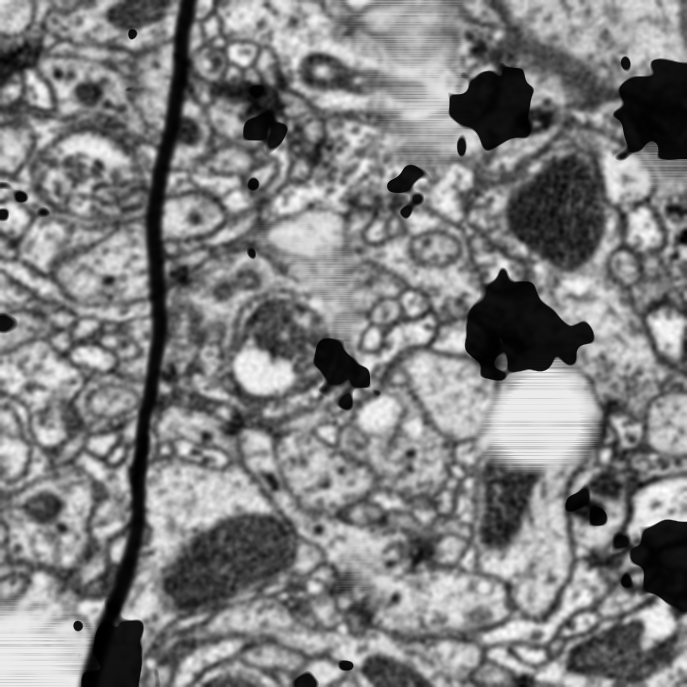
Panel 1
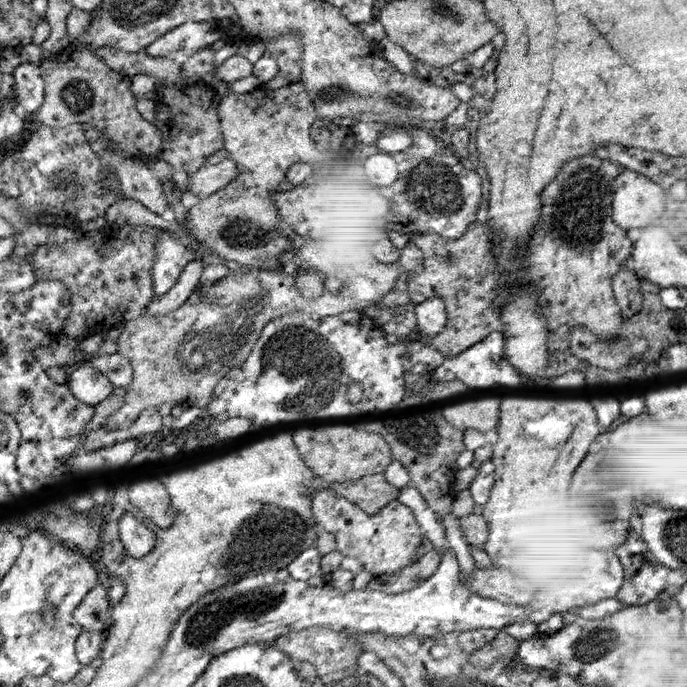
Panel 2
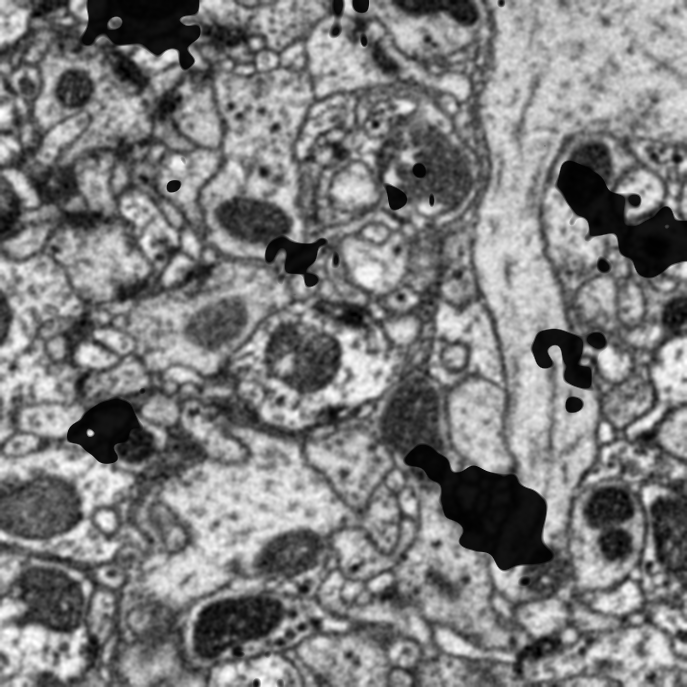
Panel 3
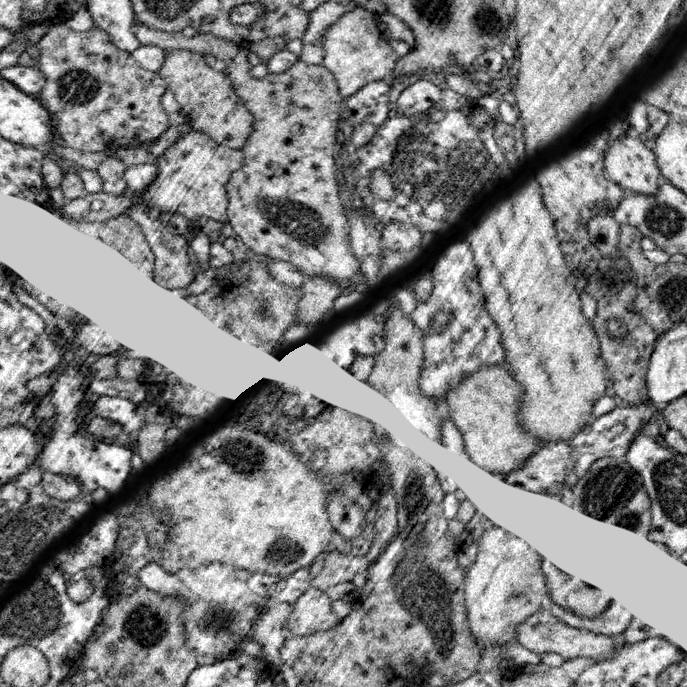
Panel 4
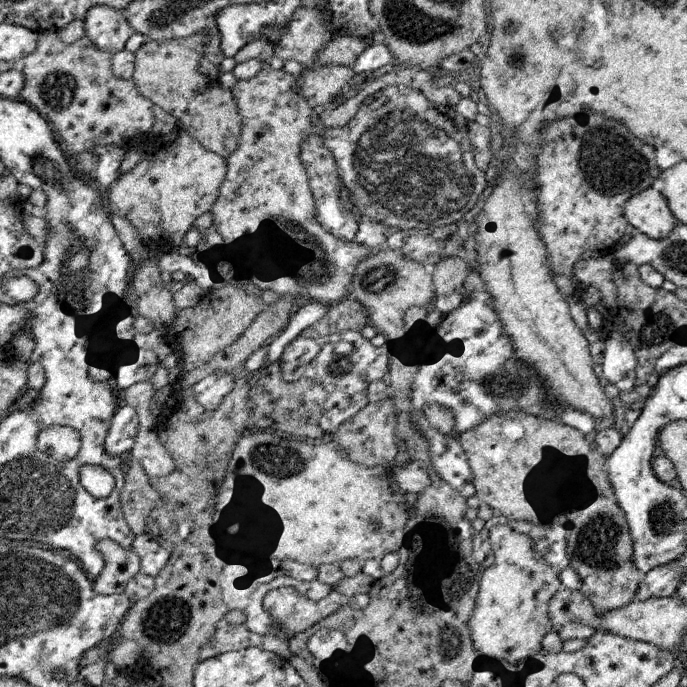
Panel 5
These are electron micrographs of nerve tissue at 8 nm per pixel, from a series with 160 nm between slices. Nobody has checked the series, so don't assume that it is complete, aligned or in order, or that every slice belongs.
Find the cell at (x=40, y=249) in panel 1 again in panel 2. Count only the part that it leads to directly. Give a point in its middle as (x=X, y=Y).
(x=27, y=242)

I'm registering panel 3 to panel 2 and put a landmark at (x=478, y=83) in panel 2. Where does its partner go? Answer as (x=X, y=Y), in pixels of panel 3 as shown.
(x=476, y=69)

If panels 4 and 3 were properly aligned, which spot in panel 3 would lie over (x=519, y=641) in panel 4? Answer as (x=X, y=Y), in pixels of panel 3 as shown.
(x=541, y=622)

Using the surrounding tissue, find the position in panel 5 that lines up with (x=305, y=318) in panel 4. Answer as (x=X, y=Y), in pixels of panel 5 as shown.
(x=277, y=318)

